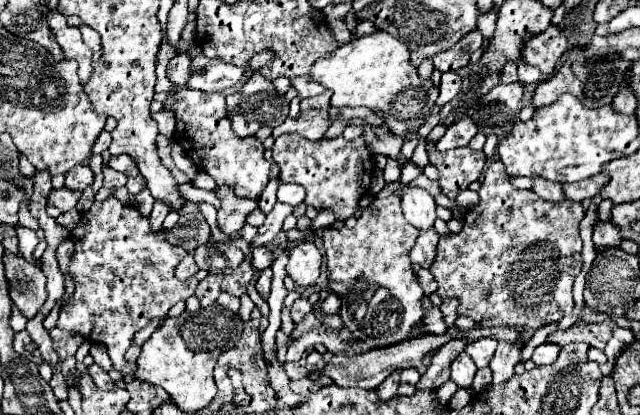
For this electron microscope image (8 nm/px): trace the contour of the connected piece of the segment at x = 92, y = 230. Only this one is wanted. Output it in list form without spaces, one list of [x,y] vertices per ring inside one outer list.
[[[113,195],[105,201],[93,201],[91,209],[85,211],[77,223],[77,227],[71,229],[71,241],[75,245],[73,261],[69,265],[69,271],[75,281],[75,293],[73,301],[69,301],[57,319],[59,329],[75,331],[85,341],[91,343],[103,343],[109,351],[109,357],[113,361],[113,367],[125,377],[135,373],[137,365],[127,363],[123,359],[123,353],[129,349],[133,333],[145,327],[153,317],[163,317],[167,311],[181,299],[187,299],[197,289],[197,279],[175,279],[173,271],[177,263],[189,255],[187,249],[179,245],[171,245],[165,237],[165,231],[153,231],[149,225],[149,219],[143,217],[135,205],[125,205],[117,201]]]

